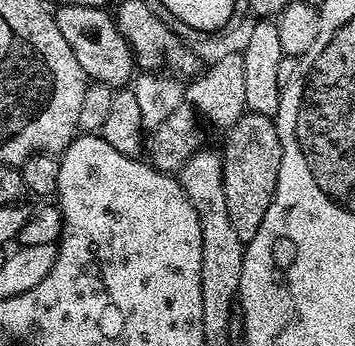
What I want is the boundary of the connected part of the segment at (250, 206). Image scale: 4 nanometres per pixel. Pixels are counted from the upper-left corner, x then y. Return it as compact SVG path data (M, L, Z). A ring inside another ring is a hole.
M243 113L225 133L224 141L226 144L220 147L224 173L224 201L228 201L228 217L232 220L232 229L236 229L236 237L240 237L243 244L247 244L252 241L252 237L256 237L256 229L260 229L260 221L264 221L264 213L268 213L268 205L272 205L276 193L276 181L280 177L282 160L278 125L271 117Z

